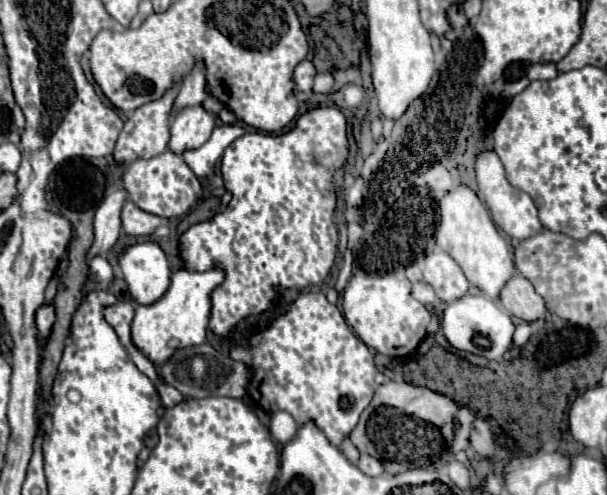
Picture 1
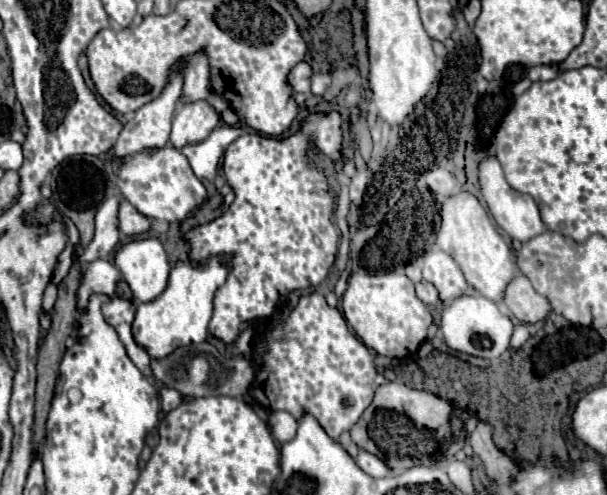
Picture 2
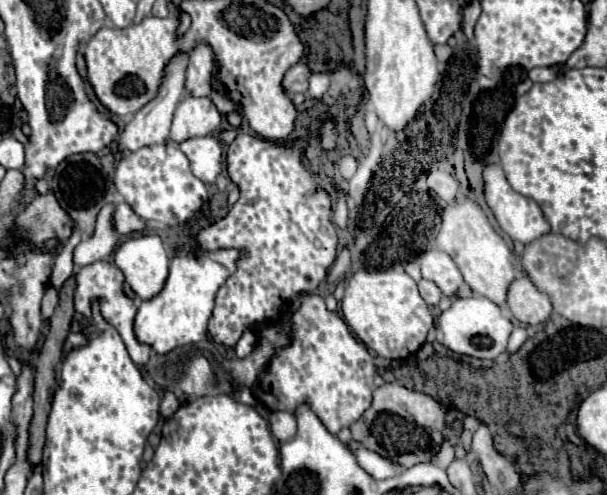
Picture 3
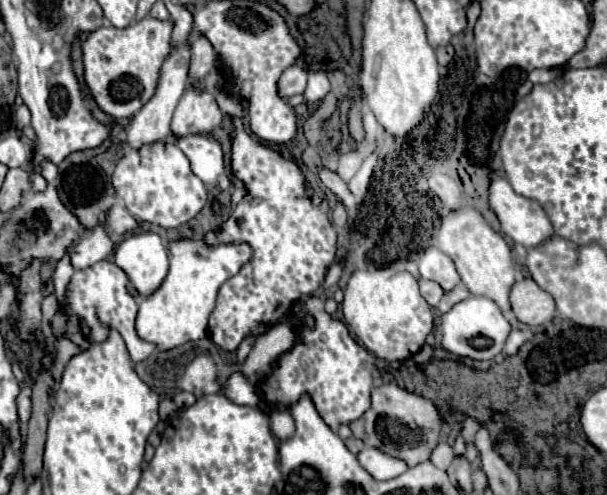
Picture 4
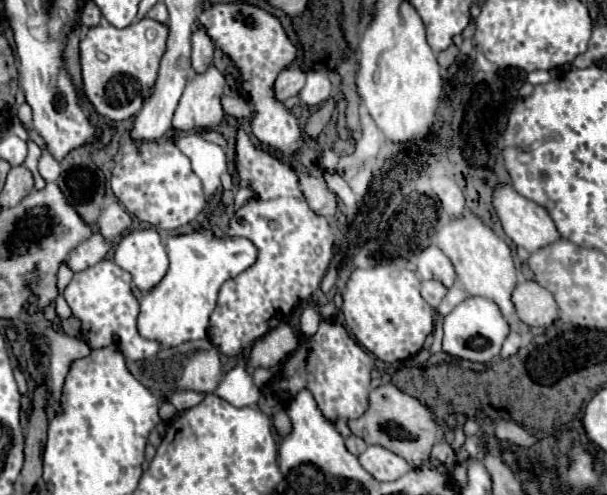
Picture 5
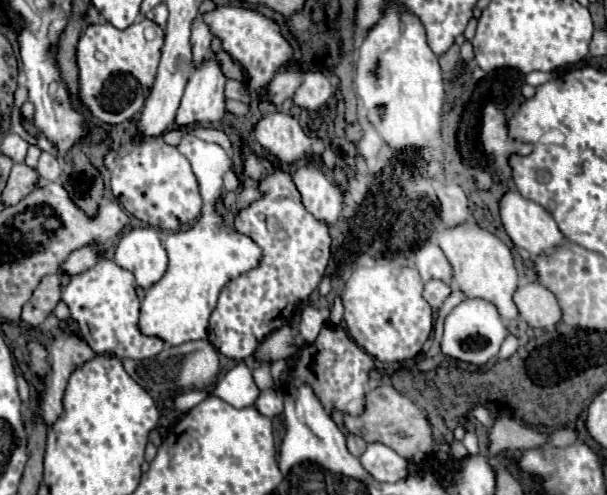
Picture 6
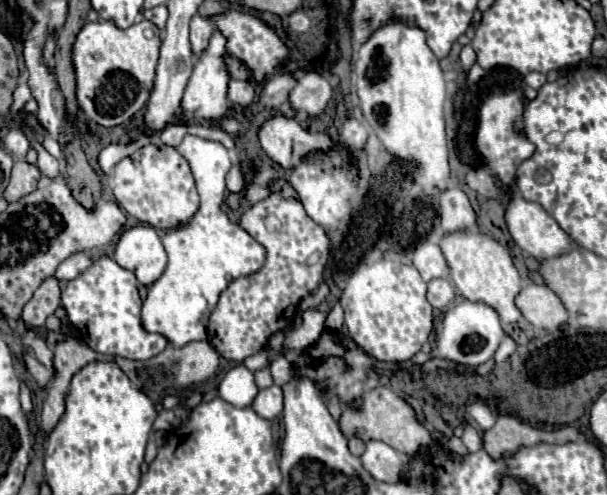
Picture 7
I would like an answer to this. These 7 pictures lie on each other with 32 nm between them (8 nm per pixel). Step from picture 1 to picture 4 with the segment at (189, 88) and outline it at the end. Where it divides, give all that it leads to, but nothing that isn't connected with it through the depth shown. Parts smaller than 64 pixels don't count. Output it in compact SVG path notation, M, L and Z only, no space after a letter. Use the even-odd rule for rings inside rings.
M192 36L190 40L190 82L194 82L214 68L214 48L206 36Z

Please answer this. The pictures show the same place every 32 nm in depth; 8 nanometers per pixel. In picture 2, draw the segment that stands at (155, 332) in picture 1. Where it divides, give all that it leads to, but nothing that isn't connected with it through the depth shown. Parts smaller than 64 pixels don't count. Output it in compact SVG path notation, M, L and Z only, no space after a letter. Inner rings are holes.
M210 256L204 266L192 262L190 258L178 260L170 268L170 278L166 290L152 302L138 304L134 318L134 338L144 346L150 356L164 358L178 346L198 344L206 340L208 322L212 316L212 298L216 290L226 282L232 266L228 264L230 256Z

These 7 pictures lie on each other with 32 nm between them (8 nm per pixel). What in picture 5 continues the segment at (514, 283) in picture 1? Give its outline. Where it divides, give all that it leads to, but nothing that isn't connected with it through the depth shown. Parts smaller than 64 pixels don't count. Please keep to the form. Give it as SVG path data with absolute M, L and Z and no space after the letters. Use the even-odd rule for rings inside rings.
M520 282L512 294L516 314L528 326L552 326L558 318L556 300L536 282Z

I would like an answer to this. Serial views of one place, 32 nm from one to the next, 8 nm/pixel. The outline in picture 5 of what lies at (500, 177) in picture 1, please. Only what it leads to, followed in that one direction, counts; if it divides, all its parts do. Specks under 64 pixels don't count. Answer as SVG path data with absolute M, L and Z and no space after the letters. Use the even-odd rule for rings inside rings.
M500 184L494 192L494 206L498 212L498 218L502 222L504 232L510 236L510 240L516 246L526 248L530 254L538 252L540 248L546 248L548 244L554 244L556 240L560 240L560 232L556 232L556 224L552 224L552 218L548 216L548 212L544 212L544 208L540 208L540 204L520 196L512 186L508 184Z

